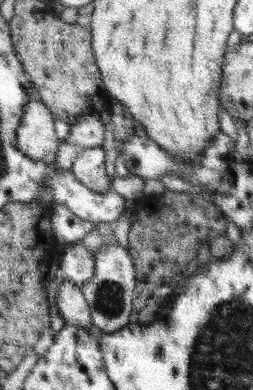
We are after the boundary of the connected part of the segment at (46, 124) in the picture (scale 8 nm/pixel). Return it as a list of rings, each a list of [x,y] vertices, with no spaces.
[[[32,90],[32,99],[28,102],[28,115],[24,115],[24,127],[20,127],[20,152],[24,151],[31,159],[44,161],[48,164],[55,164],[59,156],[59,147],[62,140],[56,136],[54,131],[54,113],[51,108],[40,98],[38,90]]]

